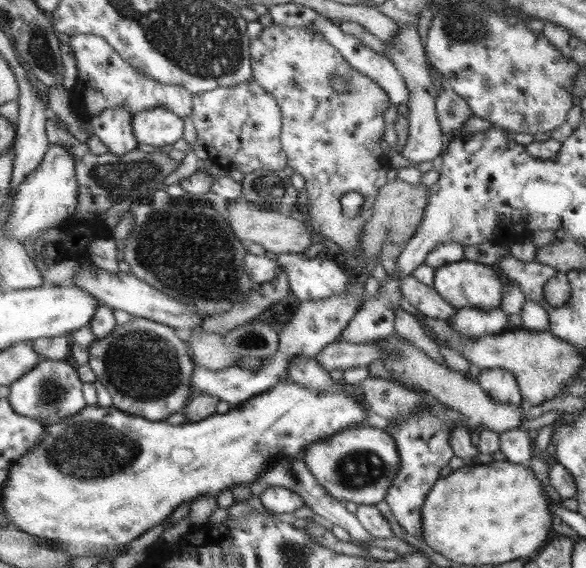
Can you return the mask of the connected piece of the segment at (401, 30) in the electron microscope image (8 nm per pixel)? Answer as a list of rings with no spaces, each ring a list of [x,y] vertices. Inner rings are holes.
[[[399,24],[394,40],[384,47],[384,56],[393,62],[399,75],[405,80],[405,85],[410,93],[409,103],[406,105],[409,108],[409,117],[407,117],[409,120],[408,137],[401,155],[417,166],[422,162],[432,161],[442,154],[444,148],[441,140],[442,131],[436,113],[438,91],[428,70],[426,49],[424,42],[419,37],[417,27],[413,24]]]

